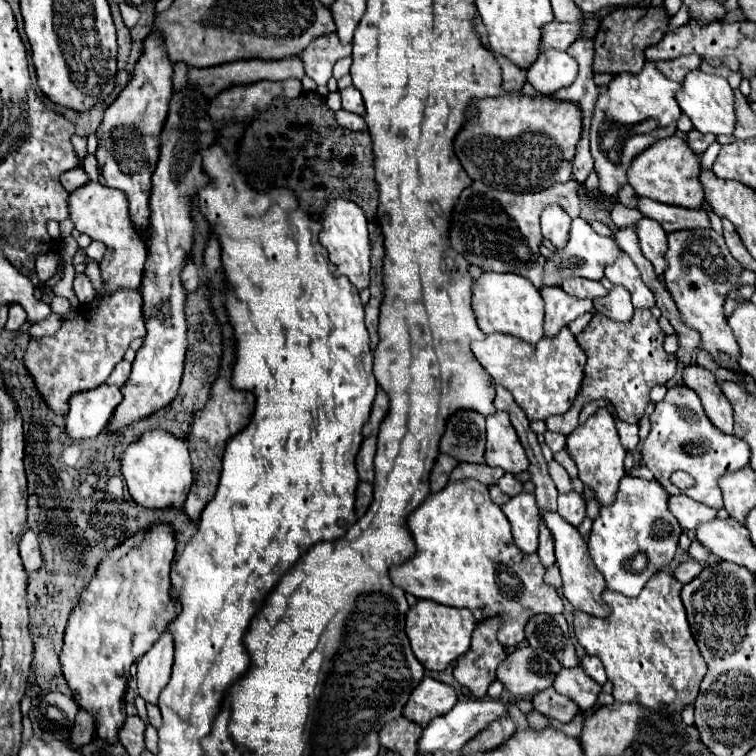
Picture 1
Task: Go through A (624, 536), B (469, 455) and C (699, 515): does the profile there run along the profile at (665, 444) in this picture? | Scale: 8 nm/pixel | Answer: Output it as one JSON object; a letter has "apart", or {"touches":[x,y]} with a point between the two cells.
{"A":{"touches":[662,486]},"B":"apart","C":{"touches":[699,502]}}

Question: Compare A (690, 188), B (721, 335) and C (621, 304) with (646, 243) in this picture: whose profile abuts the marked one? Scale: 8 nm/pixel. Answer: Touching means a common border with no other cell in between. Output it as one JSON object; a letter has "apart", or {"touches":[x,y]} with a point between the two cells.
{"A":"apart","B":{"touches":[665,255]},"C":"apart"}

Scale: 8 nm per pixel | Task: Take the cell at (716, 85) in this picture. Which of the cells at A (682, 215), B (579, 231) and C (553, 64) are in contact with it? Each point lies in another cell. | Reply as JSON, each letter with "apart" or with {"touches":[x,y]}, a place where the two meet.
{"A":"apart","B":"apart","C":"apart"}

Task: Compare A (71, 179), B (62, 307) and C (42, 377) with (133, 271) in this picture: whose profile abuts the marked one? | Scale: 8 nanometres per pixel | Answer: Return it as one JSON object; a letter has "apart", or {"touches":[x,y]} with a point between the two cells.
{"A":{"touches":[79,187]},"B":"apart","C":{"touches":[106,284]}}

